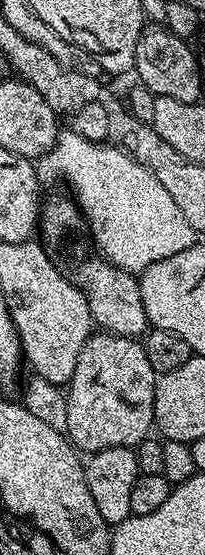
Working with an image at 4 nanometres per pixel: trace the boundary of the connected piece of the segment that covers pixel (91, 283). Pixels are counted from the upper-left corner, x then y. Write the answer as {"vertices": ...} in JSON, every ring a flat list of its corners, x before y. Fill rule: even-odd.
{"vertices":[[56,194,49,202,47,199,43,203,38,215,38,234,49,257,86,296,93,323,103,333,139,339,149,329,146,308,142,308,139,277,93,253,86,237,84,216,71,197,63,198,62,195]]}

